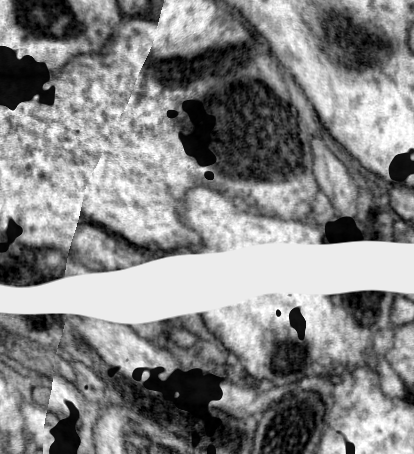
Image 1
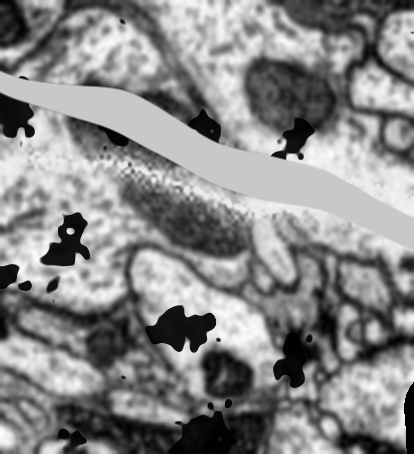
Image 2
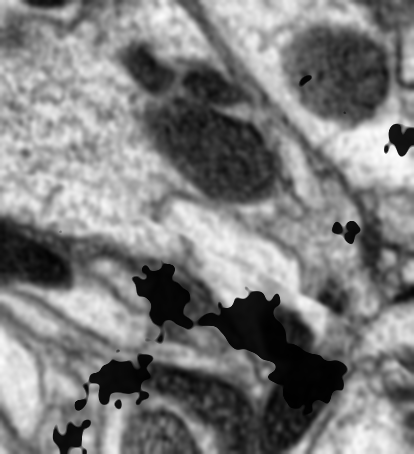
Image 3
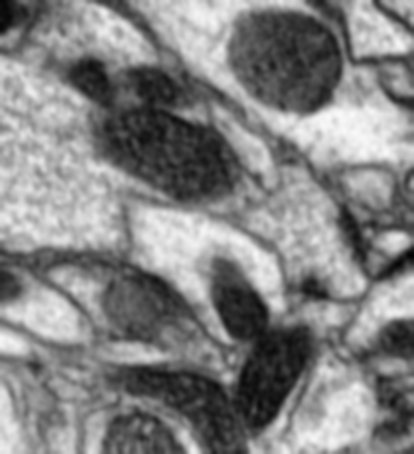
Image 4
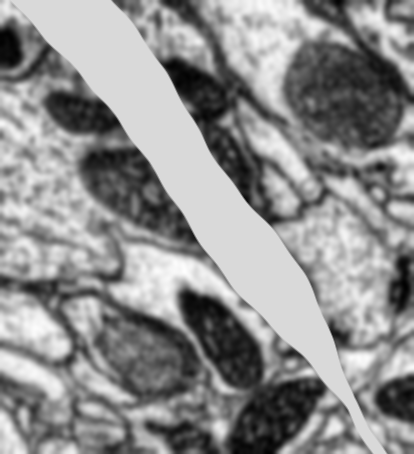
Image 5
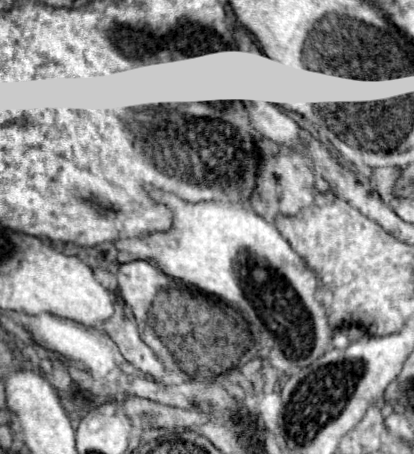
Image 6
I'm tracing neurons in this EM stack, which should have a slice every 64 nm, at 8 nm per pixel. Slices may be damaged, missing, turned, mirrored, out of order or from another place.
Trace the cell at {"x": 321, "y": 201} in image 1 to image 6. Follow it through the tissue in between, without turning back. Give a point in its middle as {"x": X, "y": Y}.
{"x": 285, "y": 183}

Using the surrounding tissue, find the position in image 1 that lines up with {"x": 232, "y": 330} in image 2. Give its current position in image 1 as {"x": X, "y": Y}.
{"x": 289, "y": 302}

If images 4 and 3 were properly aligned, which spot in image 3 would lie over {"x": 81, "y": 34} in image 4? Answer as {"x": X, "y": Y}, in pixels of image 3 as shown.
{"x": 136, "y": 16}

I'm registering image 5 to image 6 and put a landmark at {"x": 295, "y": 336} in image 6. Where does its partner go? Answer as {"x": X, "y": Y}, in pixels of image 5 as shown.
{"x": 239, "y": 361}

